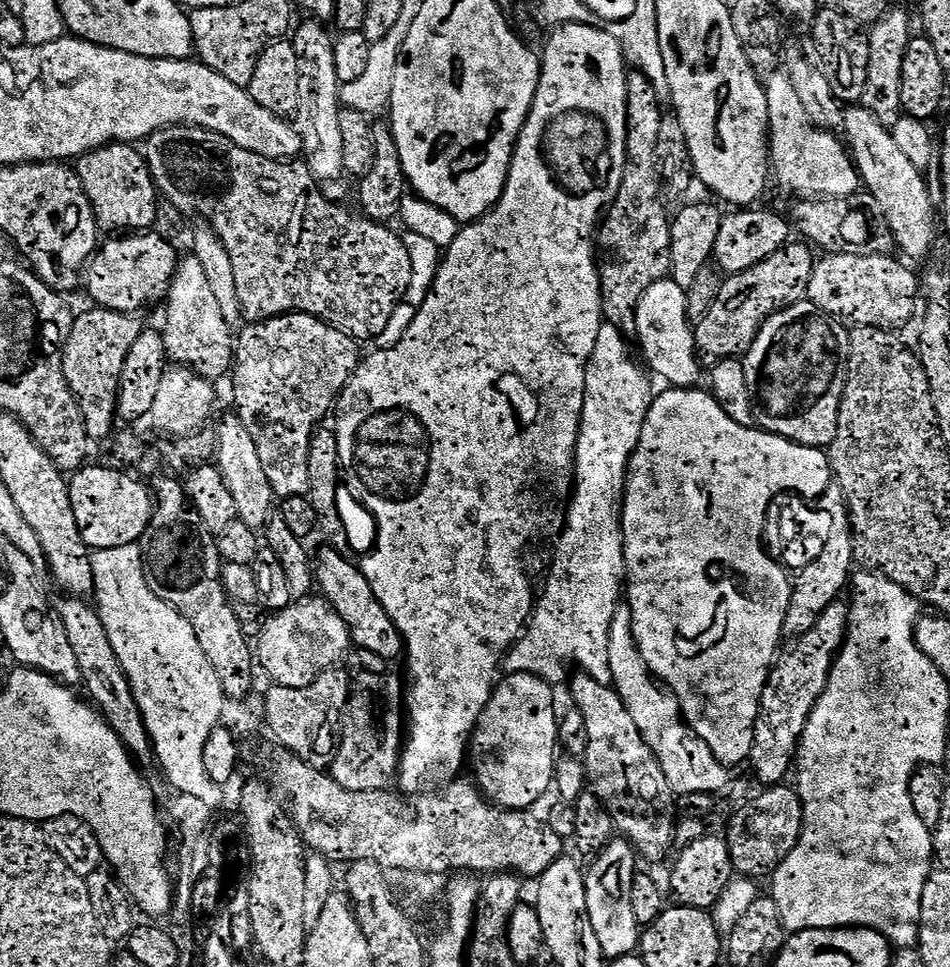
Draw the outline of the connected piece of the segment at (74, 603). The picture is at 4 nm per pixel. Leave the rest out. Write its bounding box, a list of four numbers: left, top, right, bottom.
[54,599,154,766]

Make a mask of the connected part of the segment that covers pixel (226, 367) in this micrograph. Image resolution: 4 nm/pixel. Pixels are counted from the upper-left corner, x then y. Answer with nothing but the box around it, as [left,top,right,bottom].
[162,254,234,382]

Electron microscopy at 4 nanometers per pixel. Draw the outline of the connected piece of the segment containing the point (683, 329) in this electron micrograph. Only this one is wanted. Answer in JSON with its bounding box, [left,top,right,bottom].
[634,278,700,390]

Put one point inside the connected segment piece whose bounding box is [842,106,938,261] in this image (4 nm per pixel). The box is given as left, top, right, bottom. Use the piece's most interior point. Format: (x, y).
(902, 195)

